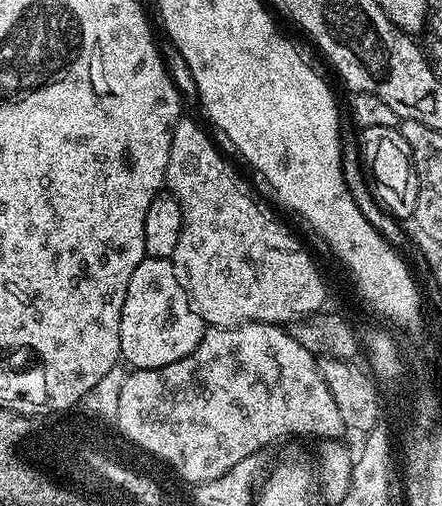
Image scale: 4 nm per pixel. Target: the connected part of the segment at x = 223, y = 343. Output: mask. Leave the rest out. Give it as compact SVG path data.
M237 324L231 328L207 327L206 333L202 335L200 346L192 350L180 362L172 362L168 366L159 368L139 368L131 371L126 377L126 381L120 386L120 398L118 399L118 419L116 427L135 444L135 449L146 453L153 449L154 452L162 453L170 457L178 468L185 473L183 481L190 486L197 486L208 482L212 478L220 478L236 462L244 458L261 453L262 444L270 444L273 440L278 440L281 436L323 436L323 441L330 442L344 432L344 425L340 418L340 410L336 410L336 402L332 398L332 390L326 385L326 377L320 374L318 360L316 356L300 346L294 338L290 336L285 327L276 324Z

